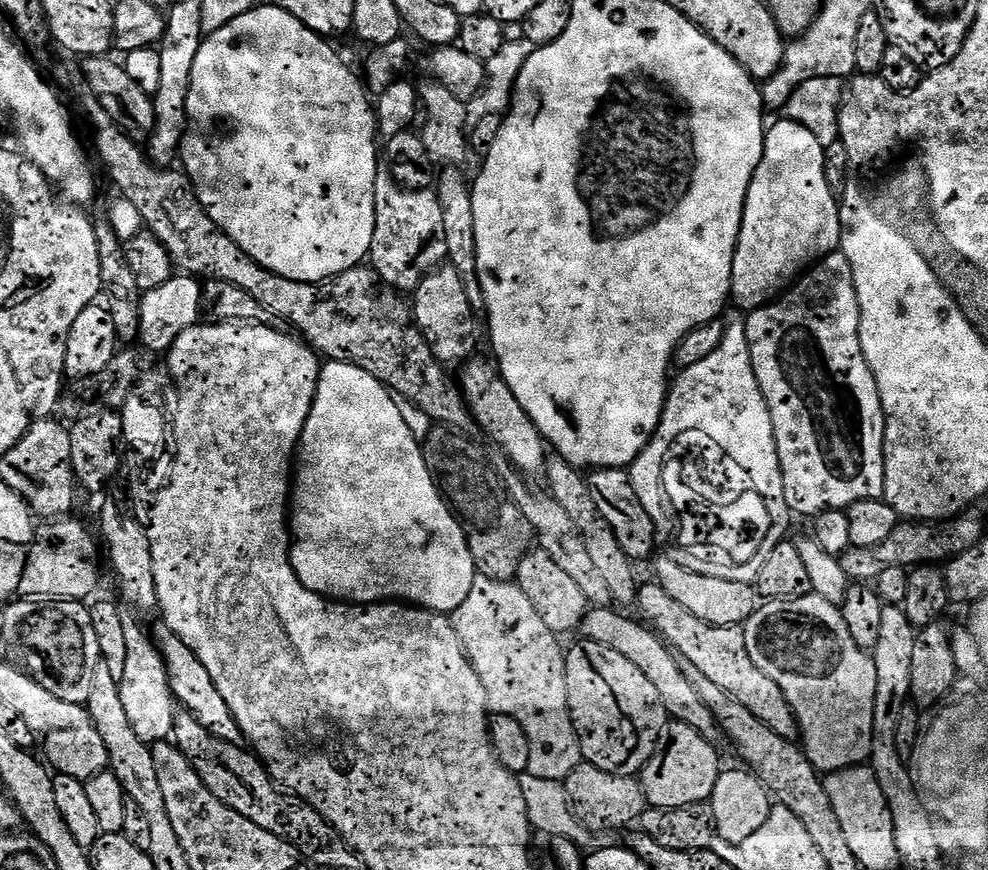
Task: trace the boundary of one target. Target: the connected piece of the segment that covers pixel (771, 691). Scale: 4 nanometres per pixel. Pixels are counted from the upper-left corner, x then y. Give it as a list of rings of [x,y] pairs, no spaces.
[[[655,582],[641,583],[636,593],[636,608],[639,615],[650,625],[653,632],[683,659],[694,662],[710,682],[722,686],[726,694],[732,695],[742,706],[750,710],[762,722],[786,740],[795,741],[798,736],[796,715],[786,702],[786,694],[750,659],[750,650],[746,650],[744,629],[740,626],[714,626],[710,622],[702,622],[702,618],[694,618],[686,606],[674,602],[666,590]]]

